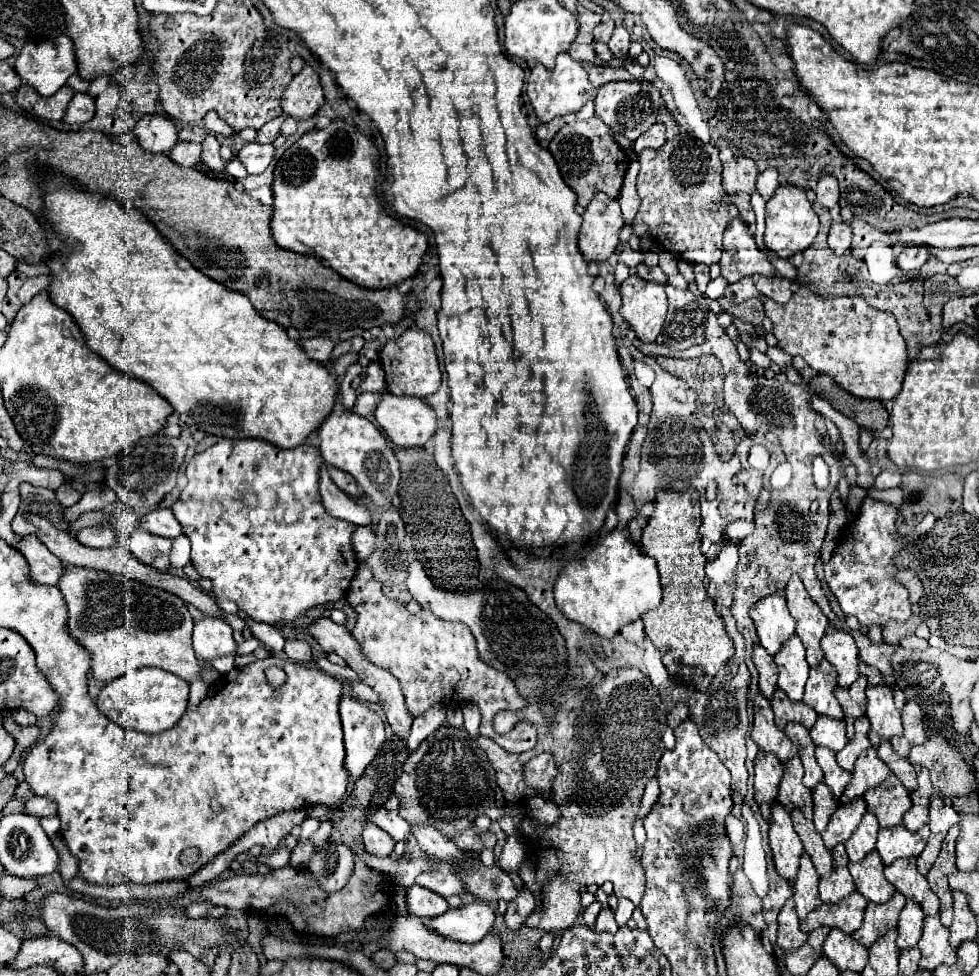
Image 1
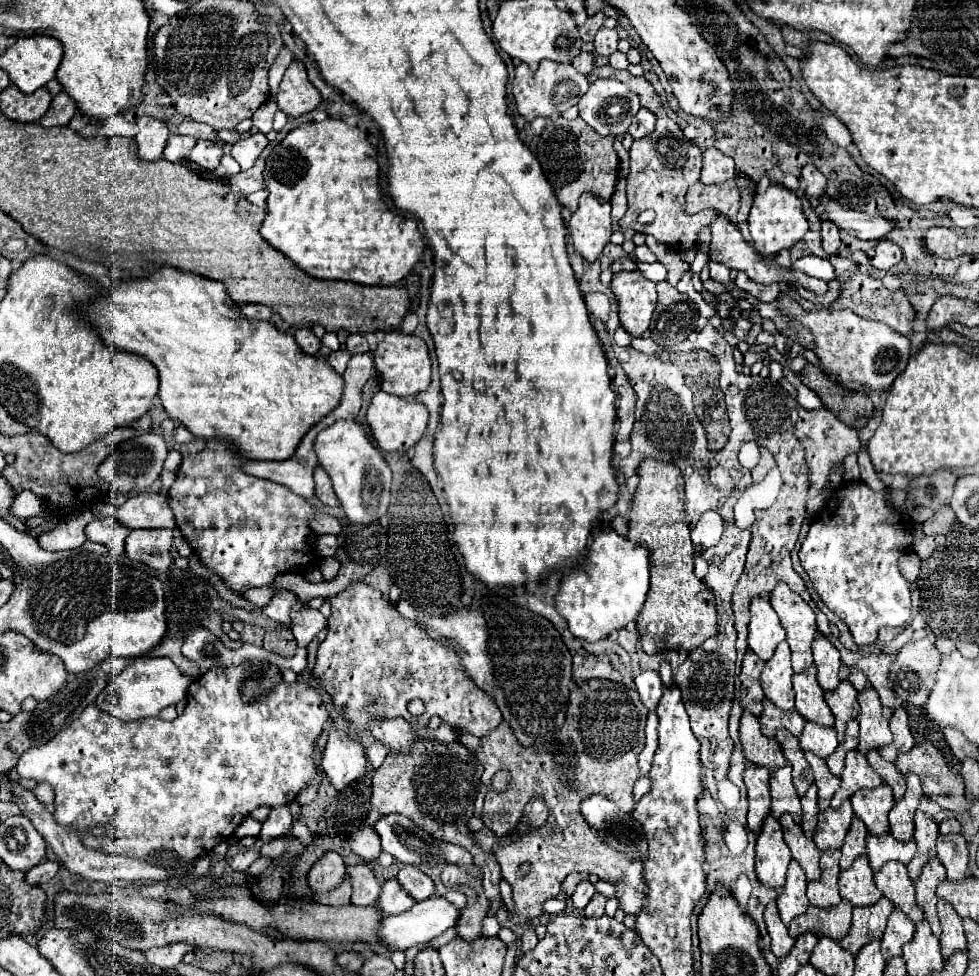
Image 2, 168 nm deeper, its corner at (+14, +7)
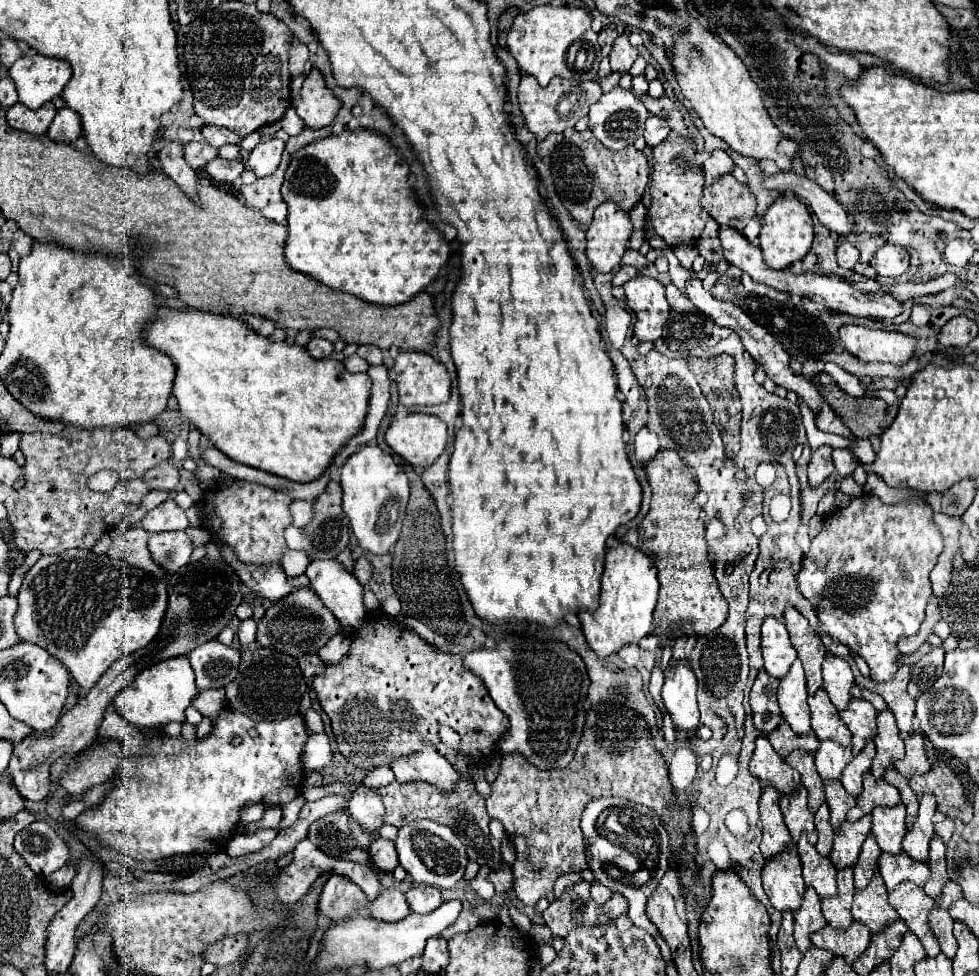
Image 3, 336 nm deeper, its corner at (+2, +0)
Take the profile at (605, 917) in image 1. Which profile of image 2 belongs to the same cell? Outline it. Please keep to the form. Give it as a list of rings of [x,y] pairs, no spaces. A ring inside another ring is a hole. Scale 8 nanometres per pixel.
[[[595,893],[593,899],[585,907],[585,915],[587,917],[601,917],[603,909],[605,909],[605,903],[607,903],[607,897],[601,895],[601,893]]]

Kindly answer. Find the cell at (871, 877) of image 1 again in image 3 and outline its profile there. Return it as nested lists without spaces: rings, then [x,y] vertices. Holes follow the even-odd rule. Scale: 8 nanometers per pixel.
[[[879,872],[873,874],[865,890],[855,892],[851,912],[853,912],[853,918],[863,922],[871,932],[879,932],[887,926],[887,922],[899,918],[897,912],[887,902],[887,888]]]

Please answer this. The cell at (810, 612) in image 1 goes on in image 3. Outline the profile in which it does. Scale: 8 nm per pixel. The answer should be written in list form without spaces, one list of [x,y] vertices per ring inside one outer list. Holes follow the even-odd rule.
[[[793,606],[785,608],[785,624],[791,636],[791,642],[803,662],[805,676],[807,676],[807,692],[813,694],[821,688],[823,678],[821,678],[821,662],[827,656],[827,648],[821,642],[819,634],[811,628],[809,620]]]

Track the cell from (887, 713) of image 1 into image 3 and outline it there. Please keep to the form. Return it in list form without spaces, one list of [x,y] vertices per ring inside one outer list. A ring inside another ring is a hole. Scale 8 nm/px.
[[[883,710],[877,714],[877,736],[873,738],[873,742],[877,746],[877,754],[873,758],[871,774],[875,778],[883,778],[885,770],[889,766],[893,766],[899,758],[905,756],[903,740],[899,736],[899,730],[897,730],[891,710]]]

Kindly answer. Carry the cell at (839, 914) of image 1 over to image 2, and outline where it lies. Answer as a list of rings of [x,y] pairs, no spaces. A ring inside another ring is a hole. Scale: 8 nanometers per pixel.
[[[841,901],[837,907],[831,909],[817,909],[809,907],[805,915],[799,915],[789,925],[789,935],[799,937],[805,931],[817,935],[817,937],[831,937],[833,941],[841,941],[847,931],[851,929],[851,903]]]

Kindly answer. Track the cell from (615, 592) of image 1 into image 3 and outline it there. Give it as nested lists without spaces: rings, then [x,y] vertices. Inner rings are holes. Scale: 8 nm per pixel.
[[[623,542],[617,548],[607,550],[605,554],[605,570],[601,580],[601,602],[595,612],[581,610],[579,620],[583,626],[583,634],[591,650],[607,658],[615,654],[625,644],[637,644],[641,638],[651,634],[653,610],[659,596],[657,568],[653,558],[649,558],[639,548]]]

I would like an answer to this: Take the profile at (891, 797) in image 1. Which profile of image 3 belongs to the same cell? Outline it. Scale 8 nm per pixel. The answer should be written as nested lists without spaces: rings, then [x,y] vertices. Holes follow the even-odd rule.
[[[877,806],[873,812],[873,826],[871,832],[877,838],[877,844],[883,852],[899,854],[901,840],[905,836],[905,806]]]

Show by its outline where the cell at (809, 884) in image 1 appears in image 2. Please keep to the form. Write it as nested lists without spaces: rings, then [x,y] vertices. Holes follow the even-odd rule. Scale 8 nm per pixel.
[[[791,861],[791,865],[787,869],[787,883],[783,887],[783,893],[777,897],[779,915],[787,927],[795,917],[803,915],[809,907],[805,889],[807,889],[807,879],[801,871],[801,865],[797,865],[797,861]]]

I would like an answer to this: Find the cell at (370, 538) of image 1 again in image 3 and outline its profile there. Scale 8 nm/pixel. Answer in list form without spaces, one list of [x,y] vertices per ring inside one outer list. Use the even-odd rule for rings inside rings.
[[[295,500],[291,504],[291,512],[293,512],[293,524],[297,528],[305,528],[313,520],[313,504],[307,500]]]

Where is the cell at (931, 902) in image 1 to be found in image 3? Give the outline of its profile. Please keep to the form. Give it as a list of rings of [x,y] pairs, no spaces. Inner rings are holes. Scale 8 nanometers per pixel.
[[[901,882],[897,890],[889,892],[889,904],[897,910],[907,928],[919,938],[927,956],[937,956],[941,952],[935,934],[927,922],[927,914],[933,908],[933,902],[935,900],[929,898],[921,886],[913,886],[913,882]]]

